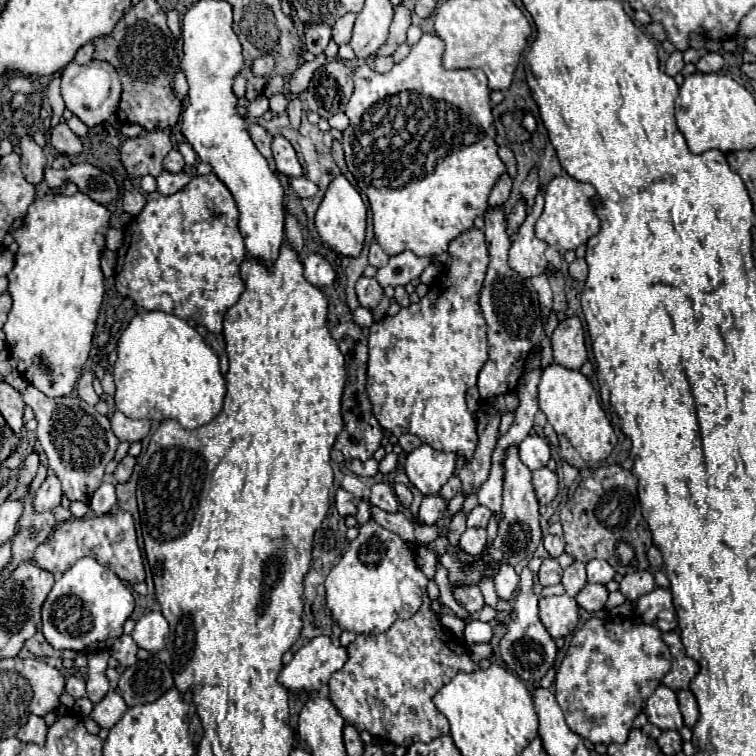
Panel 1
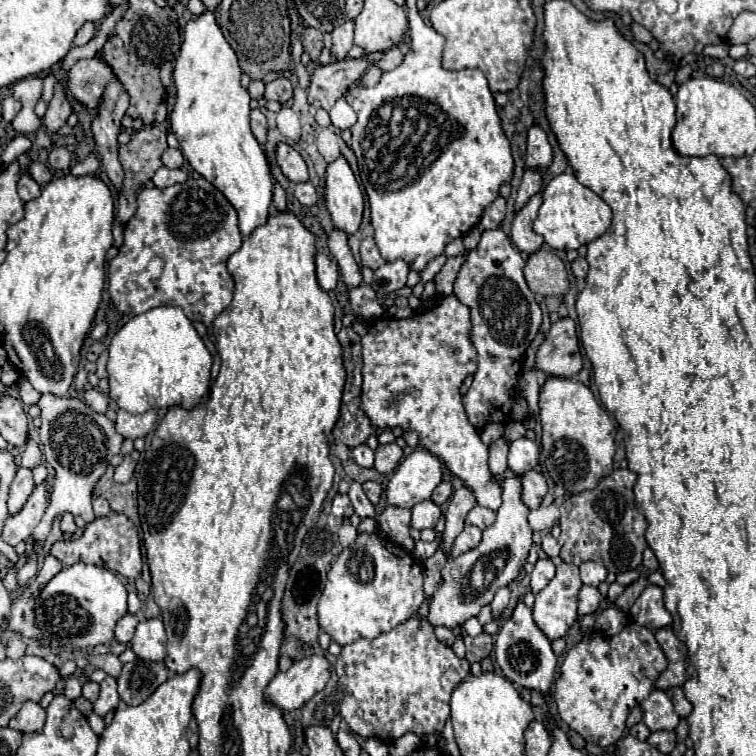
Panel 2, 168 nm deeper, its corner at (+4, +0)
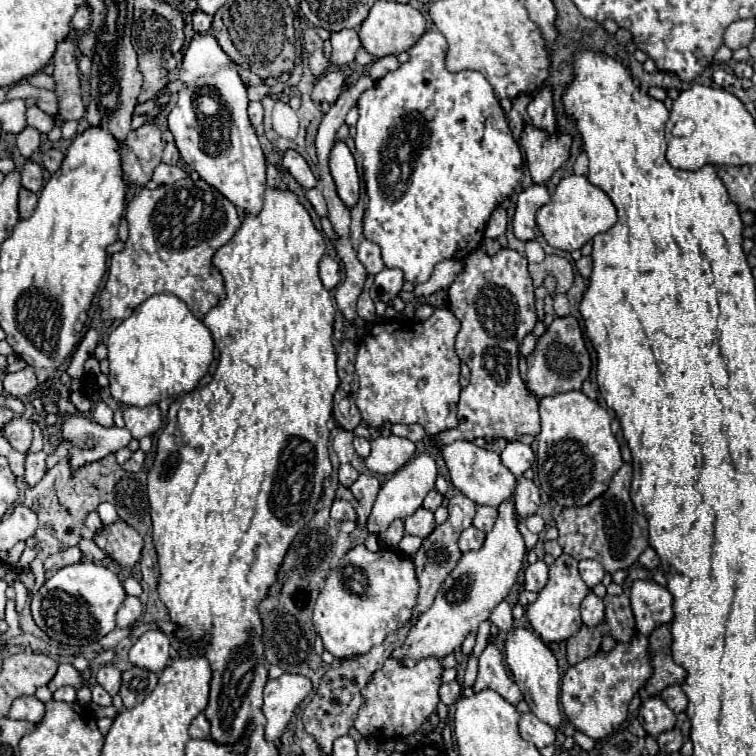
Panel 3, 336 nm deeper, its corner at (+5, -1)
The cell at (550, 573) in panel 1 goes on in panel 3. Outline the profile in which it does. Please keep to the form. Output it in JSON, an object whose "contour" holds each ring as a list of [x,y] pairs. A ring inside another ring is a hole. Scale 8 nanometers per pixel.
{"contour":[[[537,561],[525,569],[525,589],[527,591],[541,591],[547,583],[547,565]]]}

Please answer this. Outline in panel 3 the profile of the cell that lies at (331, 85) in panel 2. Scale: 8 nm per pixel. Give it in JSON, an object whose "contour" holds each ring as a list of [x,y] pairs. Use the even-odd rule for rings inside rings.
{"contour":[[[343,69],[323,73],[323,75],[317,79],[315,87],[313,87],[311,99],[313,99],[315,103],[317,103],[317,101],[329,101],[329,103],[335,101],[335,99],[341,95],[343,87],[345,87],[347,75],[349,75],[349,73],[343,71]]]}

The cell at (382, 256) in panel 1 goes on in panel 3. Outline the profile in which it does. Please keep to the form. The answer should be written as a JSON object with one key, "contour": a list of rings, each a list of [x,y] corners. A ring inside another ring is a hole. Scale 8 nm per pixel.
{"contour":[[[365,239],[357,249],[357,257],[359,257],[359,261],[363,263],[363,267],[367,269],[369,275],[377,275],[379,271],[385,269],[383,259],[381,259],[381,247],[373,241]]]}

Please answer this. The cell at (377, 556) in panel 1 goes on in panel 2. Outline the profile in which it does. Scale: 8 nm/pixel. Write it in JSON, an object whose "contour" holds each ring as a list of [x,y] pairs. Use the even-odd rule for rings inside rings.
{"contour":[[[360,532],[356,542],[348,548],[344,548],[338,556],[338,560],[332,564],[328,572],[328,582],[324,586],[322,598],[318,602],[318,622],[320,628],[324,628],[334,642],[340,646],[352,644],[358,638],[376,638],[384,632],[390,632],[404,620],[412,618],[418,610],[418,606],[424,600],[424,588],[422,588],[422,566],[400,546],[394,548],[384,538],[380,538],[376,532],[366,534]]]}

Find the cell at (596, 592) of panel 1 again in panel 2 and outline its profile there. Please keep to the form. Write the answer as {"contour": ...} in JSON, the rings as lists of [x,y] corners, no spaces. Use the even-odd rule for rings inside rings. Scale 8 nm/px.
{"contour":[[[582,586],[580,594],[578,594],[578,614],[594,614],[600,606],[600,602],[604,600],[604,596],[598,592],[598,588],[594,586]]]}

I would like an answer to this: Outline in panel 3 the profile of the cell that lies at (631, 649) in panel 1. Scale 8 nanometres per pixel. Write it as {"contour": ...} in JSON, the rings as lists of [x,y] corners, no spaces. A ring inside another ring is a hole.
{"contour":[[[635,635],[629,643],[617,643],[607,655],[599,651],[595,657],[587,657],[579,665],[569,667],[561,683],[563,711],[575,729],[599,741],[625,721],[627,705],[633,695],[641,691],[647,677],[651,677],[651,665],[647,665],[647,637]]]}

